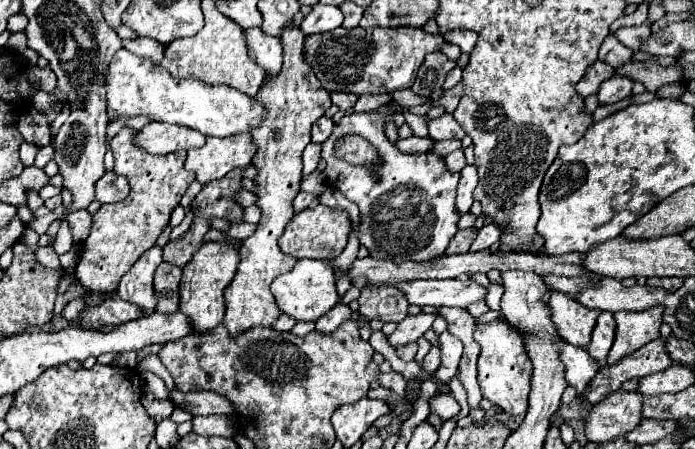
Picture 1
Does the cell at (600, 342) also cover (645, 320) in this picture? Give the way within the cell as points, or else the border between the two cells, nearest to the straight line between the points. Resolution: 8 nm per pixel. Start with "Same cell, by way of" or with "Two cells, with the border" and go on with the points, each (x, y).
Two cells, with the border (608, 364), (607, 355), (609, 354), (610, 348), (612, 347), (614, 341), (614, 330), (616, 330), (616, 321), (613, 317), (614, 314)

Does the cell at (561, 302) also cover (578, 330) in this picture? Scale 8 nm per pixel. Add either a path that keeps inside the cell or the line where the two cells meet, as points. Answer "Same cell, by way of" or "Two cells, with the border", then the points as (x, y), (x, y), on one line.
Same cell, by way of (575, 326)

